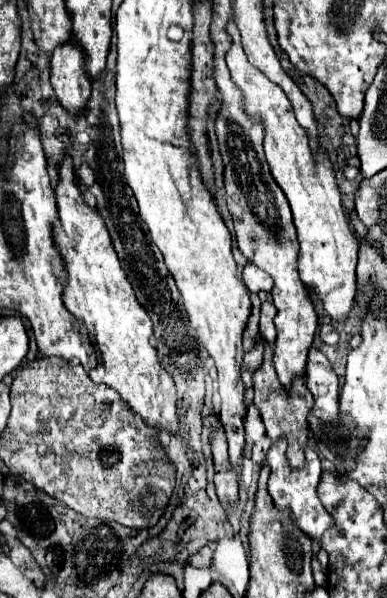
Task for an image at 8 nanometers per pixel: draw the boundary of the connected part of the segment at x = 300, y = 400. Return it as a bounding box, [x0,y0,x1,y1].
[254,344,314,468]

